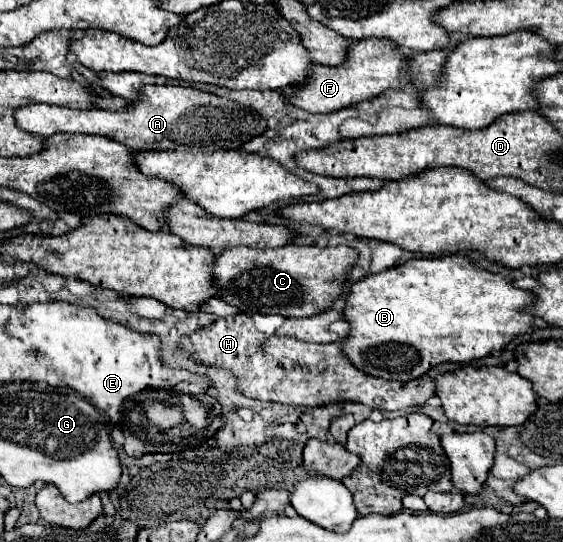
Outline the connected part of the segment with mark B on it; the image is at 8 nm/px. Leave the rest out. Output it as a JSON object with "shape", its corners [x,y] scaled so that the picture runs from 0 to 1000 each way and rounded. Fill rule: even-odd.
{"shape":[[[824,474],[728,478],[679,504],[650,507],[622,530],[611,566],[611,589],[622,600],[622,614],[607,629],[607,651],[615,651],[632,681],[661,696],[728,703],[792,666],[835,670],[838,662],[892,648],[917,618],[945,611],[948,585],[934,577],[945,552],[941,537],[909,530],[892,507],[849,496]]]}

